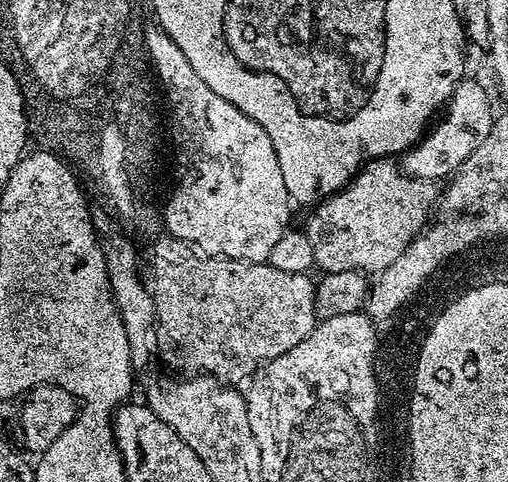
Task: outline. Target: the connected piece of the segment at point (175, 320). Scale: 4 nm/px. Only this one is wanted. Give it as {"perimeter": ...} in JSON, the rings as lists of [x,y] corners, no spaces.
{"perimeter":[[[164,232],[161,235],[161,238],[156,238],[152,242],[152,282],[150,278],[150,289],[156,309],[156,343],[159,353],[161,355],[164,353],[166,361],[173,362],[176,366],[185,366],[188,369],[185,371],[188,372],[203,372],[205,375],[217,378],[218,381],[225,384],[240,384],[251,378],[263,363],[282,356],[282,352],[290,352],[290,348],[294,348],[294,344],[302,344],[302,340],[306,340],[310,336],[312,331],[310,312],[300,312],[300,308],[308,308],[308,294],[314,289],[314,286],[306,286],[306,296],[304,296],[304,292],[302,292],[304,284],[300,280],[300,274],[284,272],[269,265],[267,261],[245,262],[243,258],[205,256],[193,249],[189,243],[183,242],[173,234]]]}

